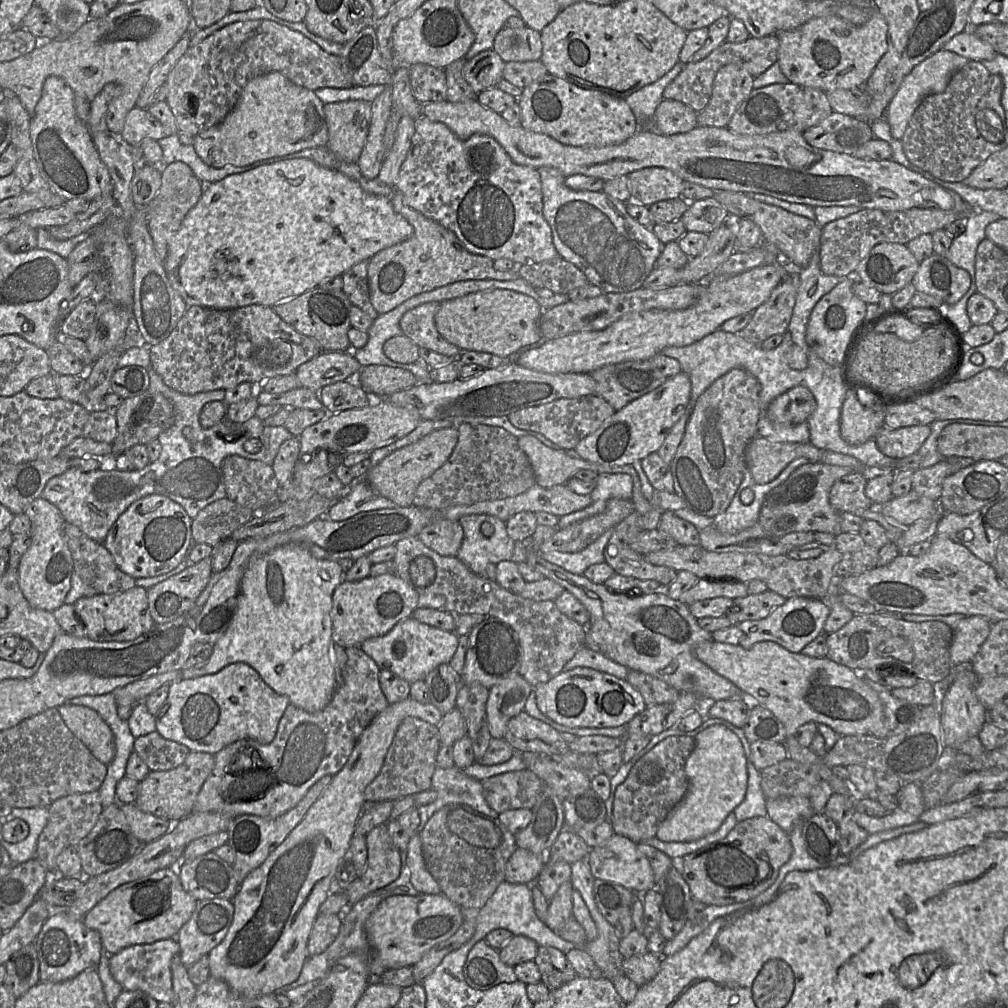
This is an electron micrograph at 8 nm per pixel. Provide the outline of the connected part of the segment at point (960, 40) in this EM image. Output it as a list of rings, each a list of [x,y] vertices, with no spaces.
[[[970,26],[967,30],[952,37],[944,46],[943,50],[955,52],[970,61],[991,60],[997,52],[987,42],[977,37]]]

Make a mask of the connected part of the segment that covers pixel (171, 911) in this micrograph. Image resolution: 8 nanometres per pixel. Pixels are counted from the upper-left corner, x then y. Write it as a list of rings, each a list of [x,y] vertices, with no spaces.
[[[168,867],[124,884],[110,892],[83,918],[85,926],[100,933],[103,949],[110,956],[136,944],[176,939],[198,901],[182,886],[176,867]]]

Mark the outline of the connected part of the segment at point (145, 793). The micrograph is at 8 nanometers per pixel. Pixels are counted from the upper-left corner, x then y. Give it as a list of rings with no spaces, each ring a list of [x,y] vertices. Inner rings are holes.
[[[190,751],[178,767],[166,771],[150,771],[139,783],[137,807],[143,812],[165,818],[173,824],[193,811],[197,795],[215,764],[213,754]]]

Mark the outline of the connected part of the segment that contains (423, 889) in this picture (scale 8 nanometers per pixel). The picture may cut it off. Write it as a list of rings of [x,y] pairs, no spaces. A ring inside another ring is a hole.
[[[419,833],[411,836],[407,847],[407,866],[410,870],[410,882],[420,894],[440,894],[441,889],[427,870]]]

